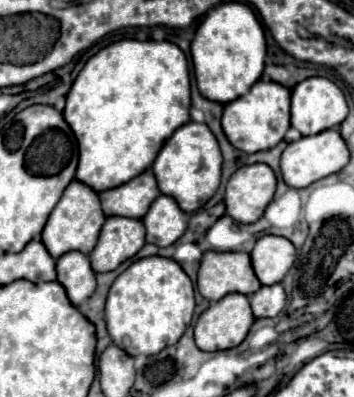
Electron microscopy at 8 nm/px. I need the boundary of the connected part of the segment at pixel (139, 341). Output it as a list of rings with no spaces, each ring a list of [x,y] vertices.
[[[148,256],[136,260],[112,284],[106,300],[108,334],[116,346],[130,356],[158,354],[162,348],[172,346],[192,322],[196,306],[192,280],[182,266],[172,258]]]

